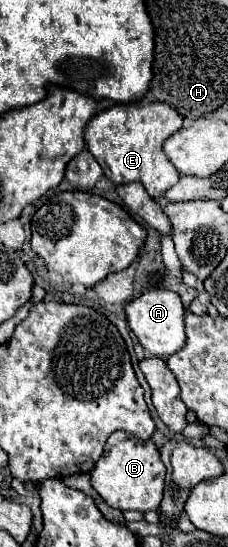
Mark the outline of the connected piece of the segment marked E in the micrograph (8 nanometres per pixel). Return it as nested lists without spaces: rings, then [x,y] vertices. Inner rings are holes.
[[[142,97],[132,103],[118,103],[110,109],[96,113],[86,125],[88,151],[94,155],[104,175],[114,185],[140,181],[150,197],[158,199],[164,191],[178,183],[180,173],[166,159],[162,143],[182,127],[182,117],[170,105],[162,105],[150,97]]]

